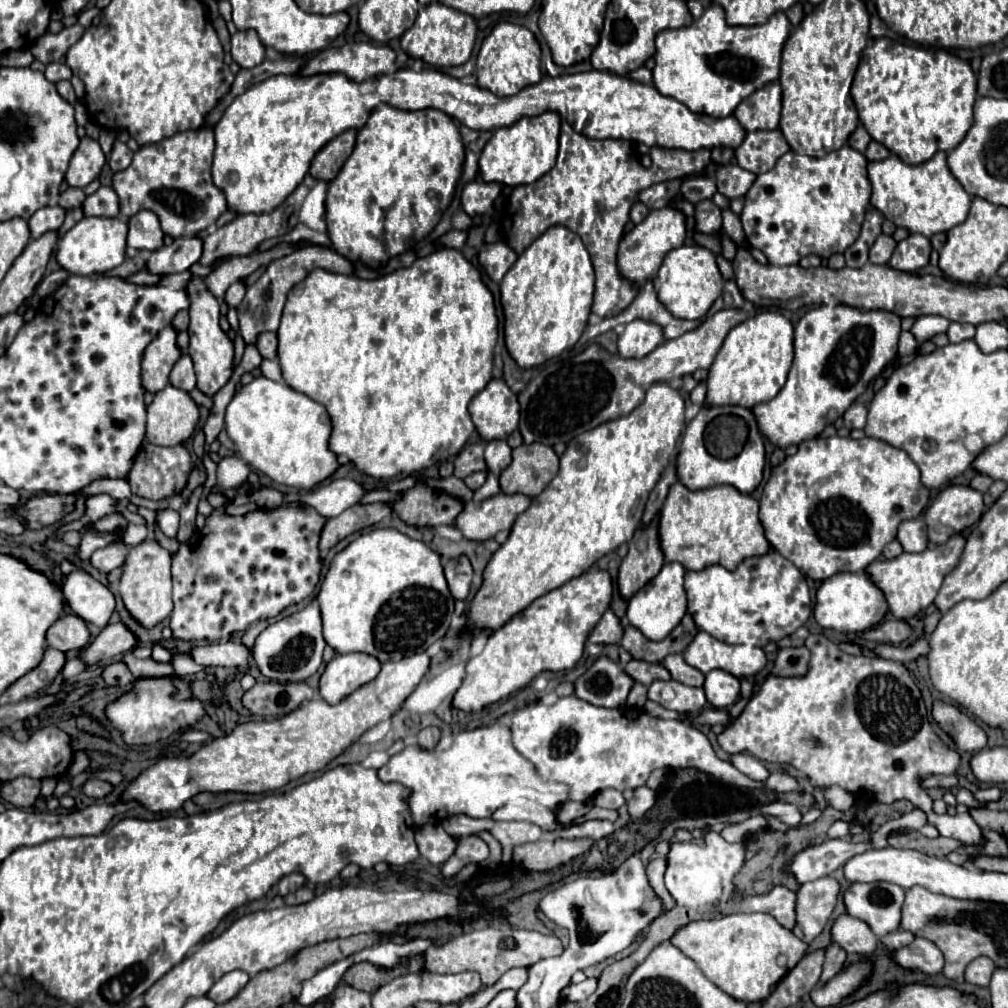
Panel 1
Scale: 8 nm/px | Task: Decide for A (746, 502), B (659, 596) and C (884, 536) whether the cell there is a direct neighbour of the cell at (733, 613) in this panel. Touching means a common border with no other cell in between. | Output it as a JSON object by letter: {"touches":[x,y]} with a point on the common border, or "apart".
{"A":{"touches":[725,567]},"B":{"touches":[685,592]},"C":{"touches":[792,563]}}

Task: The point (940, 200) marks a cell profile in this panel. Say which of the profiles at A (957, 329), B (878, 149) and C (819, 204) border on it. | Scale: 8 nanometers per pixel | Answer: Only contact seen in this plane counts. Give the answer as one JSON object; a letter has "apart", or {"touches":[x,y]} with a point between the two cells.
{"A":"apart","B":{"touches":[880,160]},"C":{"touches":[870,183]}}

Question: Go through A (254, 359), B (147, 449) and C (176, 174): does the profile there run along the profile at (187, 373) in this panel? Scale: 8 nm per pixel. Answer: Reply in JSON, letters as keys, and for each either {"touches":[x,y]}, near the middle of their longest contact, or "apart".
{"A":"apart","B":"apart","C":"apart"}

